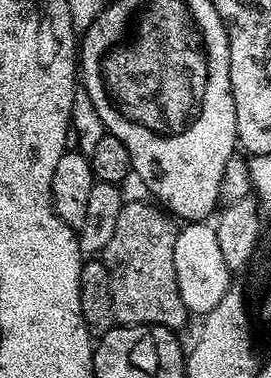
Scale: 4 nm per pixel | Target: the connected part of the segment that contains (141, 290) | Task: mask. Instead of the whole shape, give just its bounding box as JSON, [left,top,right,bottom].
[104,201,188,329]

